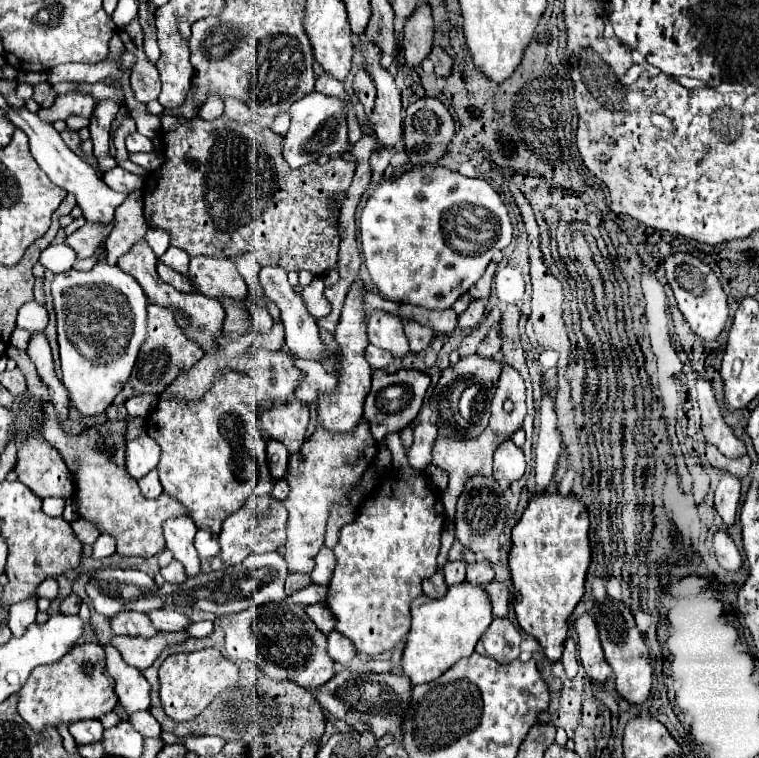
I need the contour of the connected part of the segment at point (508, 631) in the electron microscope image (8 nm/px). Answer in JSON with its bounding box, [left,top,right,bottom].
[476,617,522,663]

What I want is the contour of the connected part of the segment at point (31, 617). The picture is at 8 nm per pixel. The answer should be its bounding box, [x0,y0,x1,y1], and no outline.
[8,595,38,637]

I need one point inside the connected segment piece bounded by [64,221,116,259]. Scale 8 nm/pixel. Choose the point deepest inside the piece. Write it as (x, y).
(90, 236)

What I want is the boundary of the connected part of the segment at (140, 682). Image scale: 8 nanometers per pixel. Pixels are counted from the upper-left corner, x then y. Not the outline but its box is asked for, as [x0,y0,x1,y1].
[104,645,150,715]

